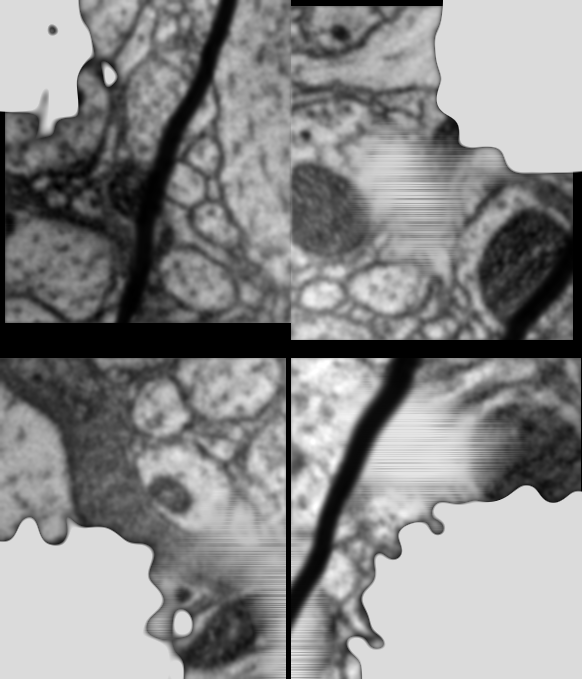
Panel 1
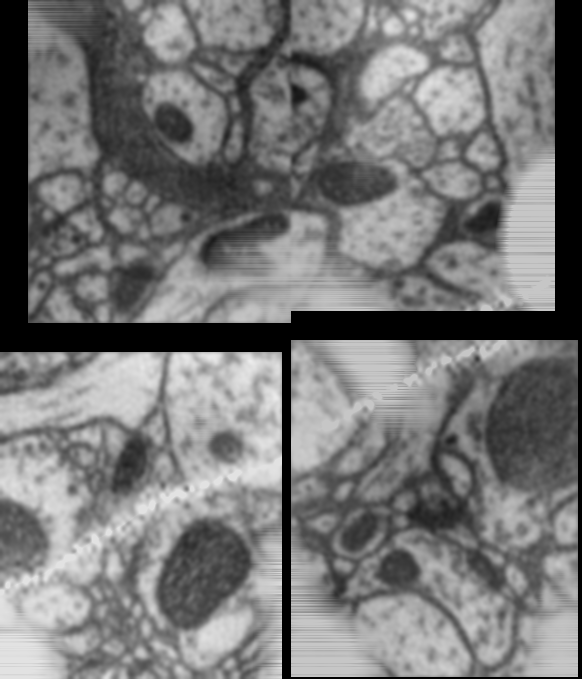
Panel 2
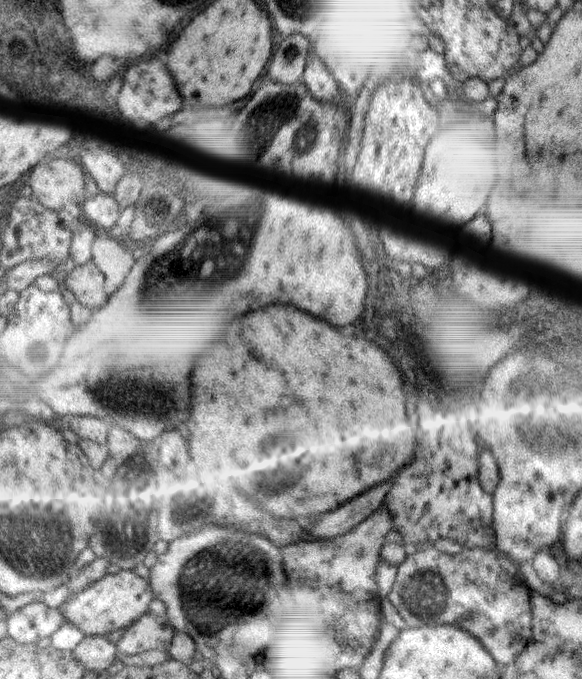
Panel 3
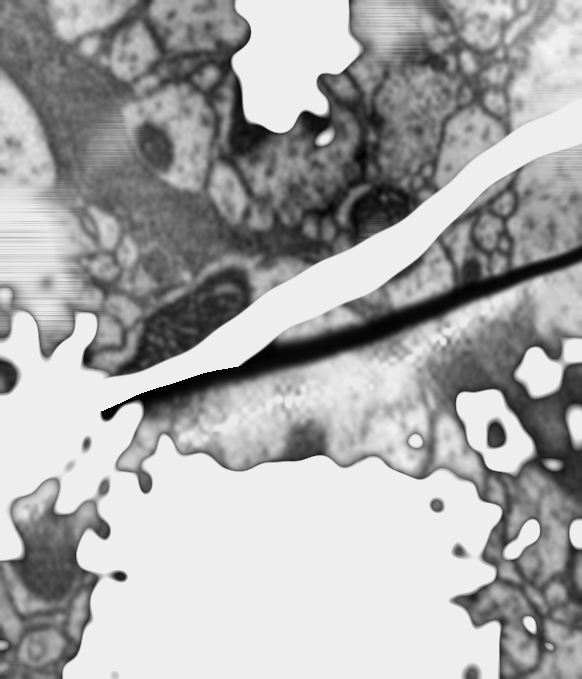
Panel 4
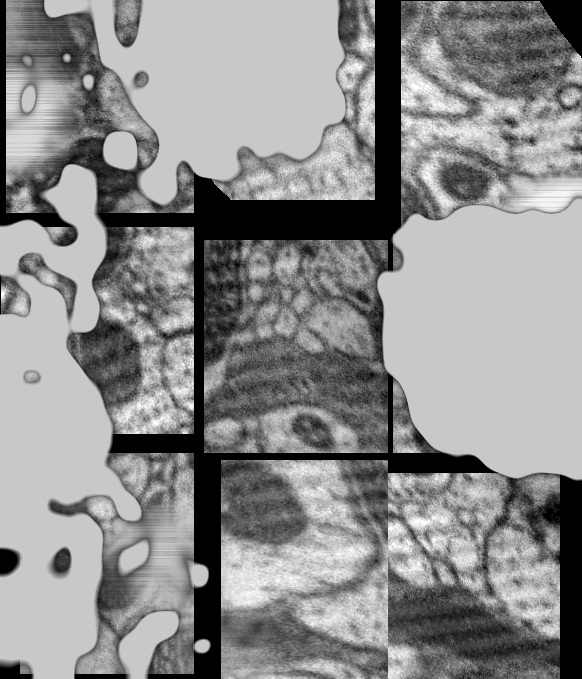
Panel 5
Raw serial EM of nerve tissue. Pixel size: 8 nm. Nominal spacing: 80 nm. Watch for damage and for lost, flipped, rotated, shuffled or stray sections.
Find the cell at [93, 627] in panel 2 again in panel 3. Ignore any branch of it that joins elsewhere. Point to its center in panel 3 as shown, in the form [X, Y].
[97, 654]

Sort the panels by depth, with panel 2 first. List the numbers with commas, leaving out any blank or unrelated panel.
2, 1, 3, 4, 5

